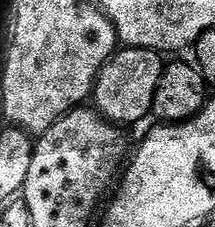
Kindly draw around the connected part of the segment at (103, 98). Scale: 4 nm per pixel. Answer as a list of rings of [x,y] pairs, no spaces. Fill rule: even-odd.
[[[124,47],[117,50],[115,55],[108,58],[96,78],[95,110],[117,125],[140,123],[144,118],[149,118],[152,115],[152,98],[158,89],[158,81],[162,81],[165,66],[165,56],[159,51],[137,47]]]

